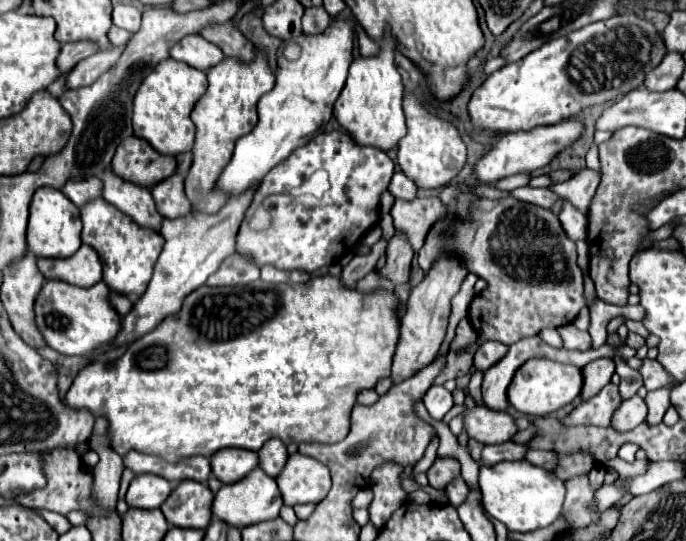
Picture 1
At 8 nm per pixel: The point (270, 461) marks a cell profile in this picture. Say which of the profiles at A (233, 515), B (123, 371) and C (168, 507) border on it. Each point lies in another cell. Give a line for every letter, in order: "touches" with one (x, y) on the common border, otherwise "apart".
A: touches (266, 473)
B: touches (270, 439)
C: apart

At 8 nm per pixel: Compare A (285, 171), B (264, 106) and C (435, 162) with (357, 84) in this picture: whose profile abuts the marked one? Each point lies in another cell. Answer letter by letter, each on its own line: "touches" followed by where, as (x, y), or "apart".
A: touches (360, 143)
B: touches (343, 87)
C: touches (404, 118)

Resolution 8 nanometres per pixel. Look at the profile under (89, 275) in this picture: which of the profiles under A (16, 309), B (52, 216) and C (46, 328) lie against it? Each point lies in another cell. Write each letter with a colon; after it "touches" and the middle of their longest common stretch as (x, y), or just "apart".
A: touches (39, 269)
B: touches (61, 257)
C: touches (72, 283)

